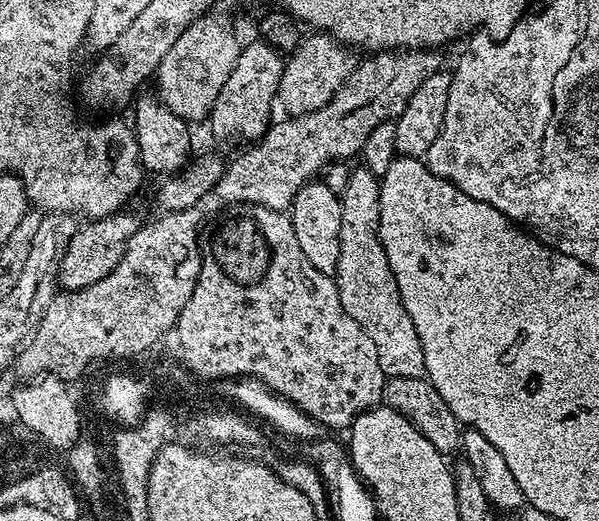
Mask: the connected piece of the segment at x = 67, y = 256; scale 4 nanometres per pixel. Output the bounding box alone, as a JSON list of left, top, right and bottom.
[57,210,140,292]

